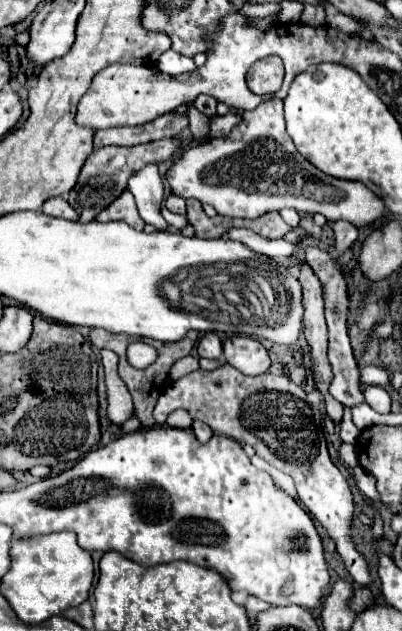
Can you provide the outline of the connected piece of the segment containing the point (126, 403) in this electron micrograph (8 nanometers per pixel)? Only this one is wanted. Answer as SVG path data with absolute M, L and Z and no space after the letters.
M101 350L101 364L105 370L105 384L109 396L109 418L115 424L123 424L133 414L133 402L125 382L117 374L117 354L113 354L111 350Z

